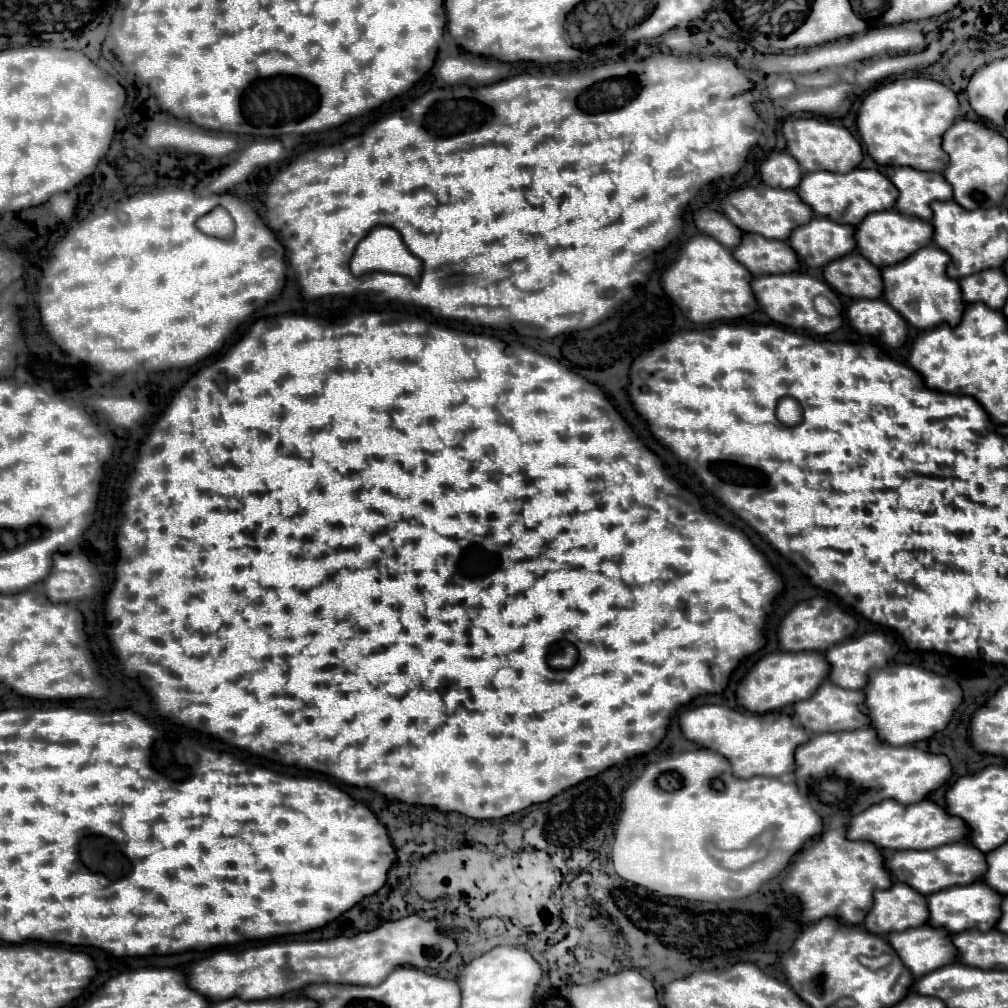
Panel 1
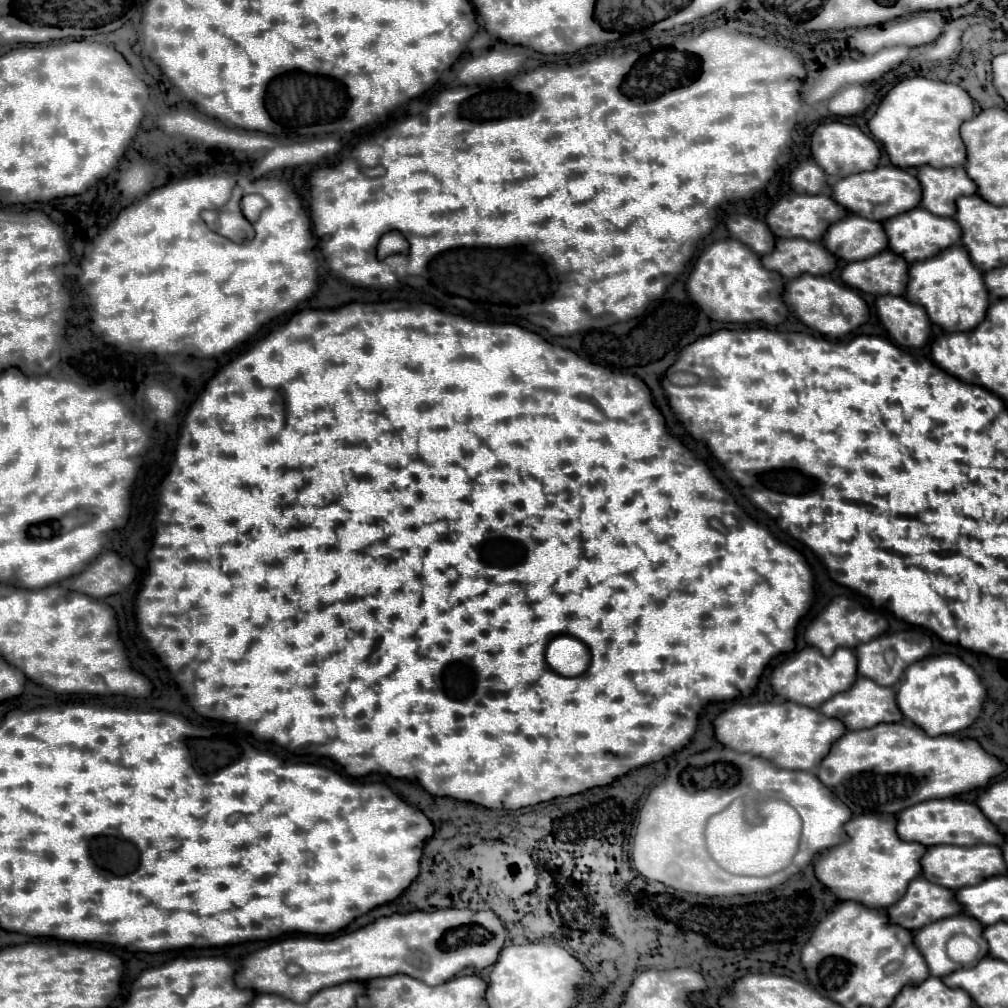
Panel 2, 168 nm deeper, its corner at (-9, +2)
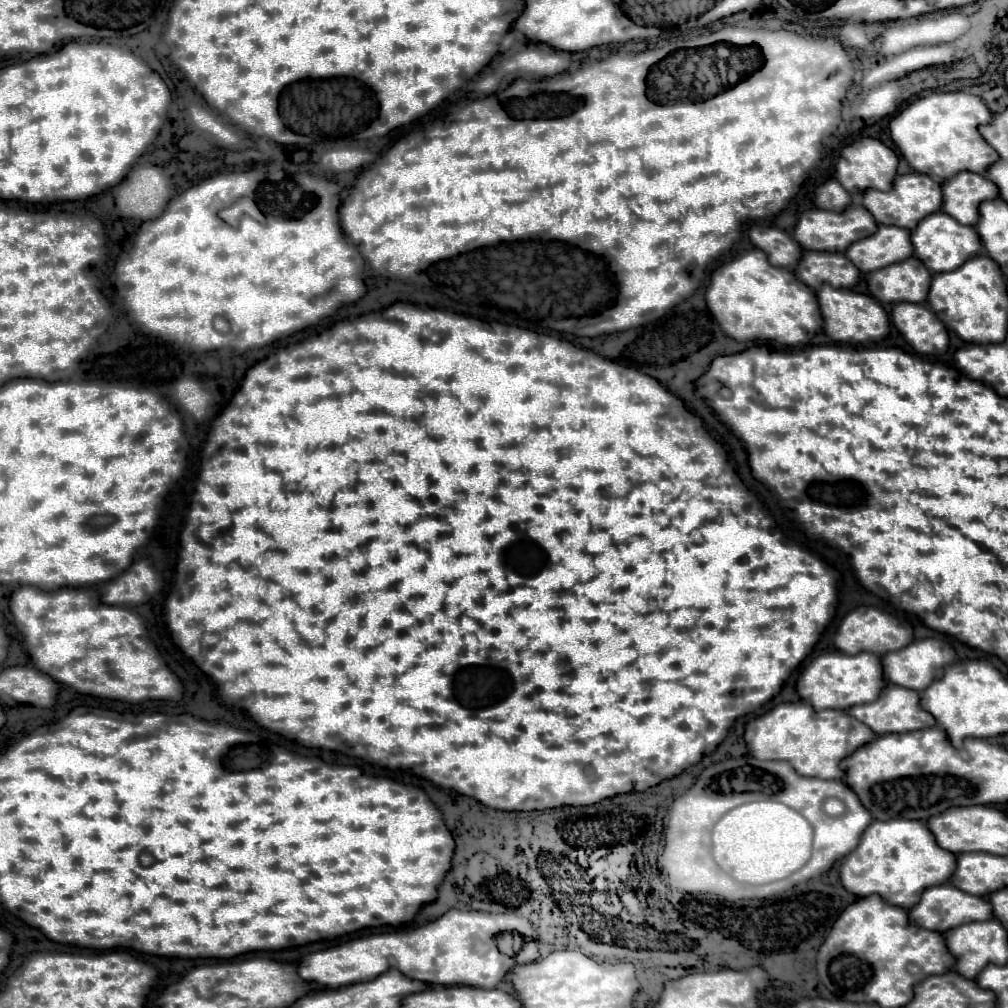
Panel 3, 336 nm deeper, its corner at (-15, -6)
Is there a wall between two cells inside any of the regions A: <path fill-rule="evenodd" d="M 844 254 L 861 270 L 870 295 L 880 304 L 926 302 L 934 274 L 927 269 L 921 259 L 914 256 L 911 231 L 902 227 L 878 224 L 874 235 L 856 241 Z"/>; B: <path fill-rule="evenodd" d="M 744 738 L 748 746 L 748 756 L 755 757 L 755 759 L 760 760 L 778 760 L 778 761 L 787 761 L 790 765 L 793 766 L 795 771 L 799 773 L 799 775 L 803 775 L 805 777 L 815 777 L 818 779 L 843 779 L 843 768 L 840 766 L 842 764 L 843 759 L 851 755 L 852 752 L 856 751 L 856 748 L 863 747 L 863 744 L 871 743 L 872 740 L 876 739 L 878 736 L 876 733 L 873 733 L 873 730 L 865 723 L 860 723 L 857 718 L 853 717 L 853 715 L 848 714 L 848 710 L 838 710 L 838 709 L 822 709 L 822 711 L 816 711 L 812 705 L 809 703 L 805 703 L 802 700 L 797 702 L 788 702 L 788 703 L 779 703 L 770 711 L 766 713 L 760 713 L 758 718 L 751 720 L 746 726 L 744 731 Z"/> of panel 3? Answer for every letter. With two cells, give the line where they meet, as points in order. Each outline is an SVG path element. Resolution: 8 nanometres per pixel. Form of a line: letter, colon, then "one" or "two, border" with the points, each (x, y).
A: two, border (913, 256), (911, 255), (898, 262), (872, 270), (864, 276)
B: one

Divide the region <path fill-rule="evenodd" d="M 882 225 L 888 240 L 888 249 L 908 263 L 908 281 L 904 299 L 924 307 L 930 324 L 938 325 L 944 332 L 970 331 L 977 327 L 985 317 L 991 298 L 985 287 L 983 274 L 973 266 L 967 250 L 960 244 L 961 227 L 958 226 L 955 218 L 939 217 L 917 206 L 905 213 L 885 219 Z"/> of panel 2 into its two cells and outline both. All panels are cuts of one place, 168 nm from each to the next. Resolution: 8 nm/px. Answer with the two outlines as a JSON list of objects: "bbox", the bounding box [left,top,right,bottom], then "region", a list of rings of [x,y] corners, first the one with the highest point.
[{"bbox":[882,206,961,264],"region":[[[921,206],[885,219],[882,225],[888,240],[888,249],[905,259],[908,264],[924,261],[947,247],[960,244],[961,227],[958,226],[955,218],[933,215]]]},{"bbox":[904,244,991,332],"region":[[[962,244],[947,247],[924,261],[908,264],[908,281],[904,299],[924,307],[930,324],[938,325],[944,332],[974,329],[985,317],[991,302],[983,274],[973,266]]]}]

